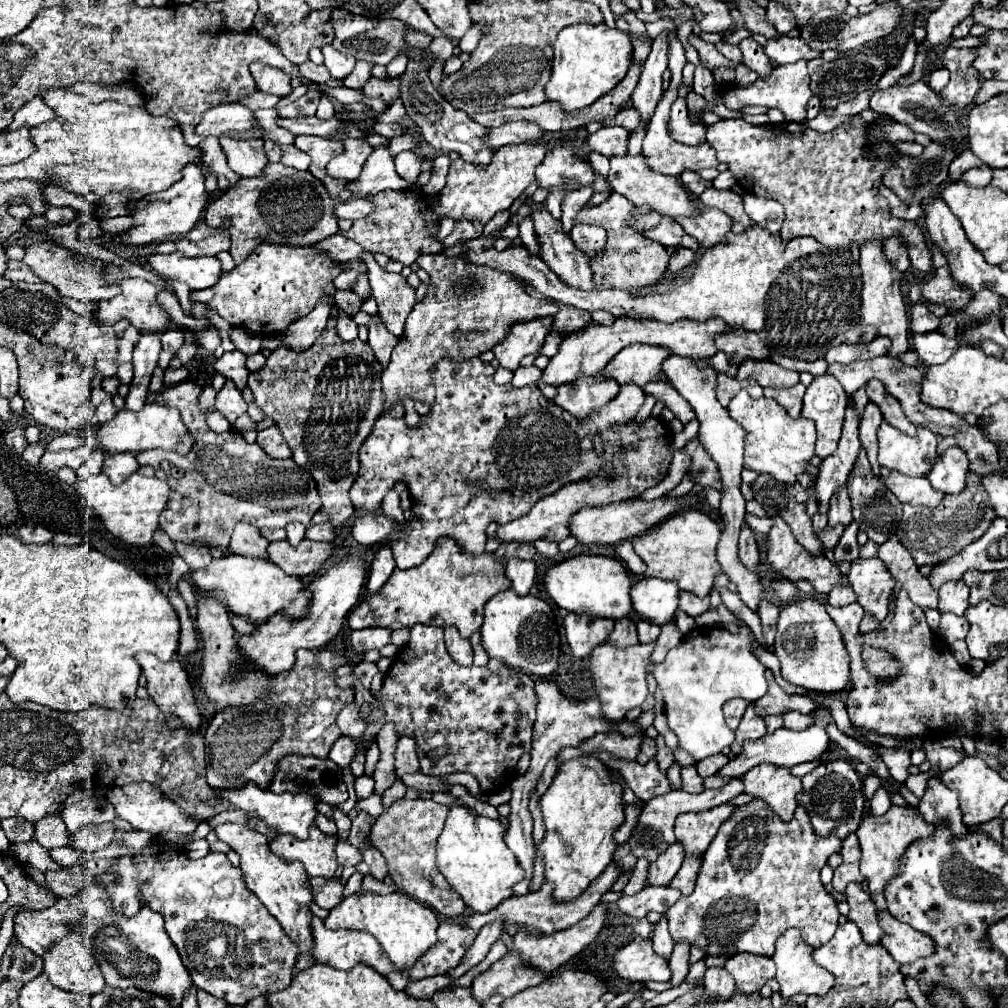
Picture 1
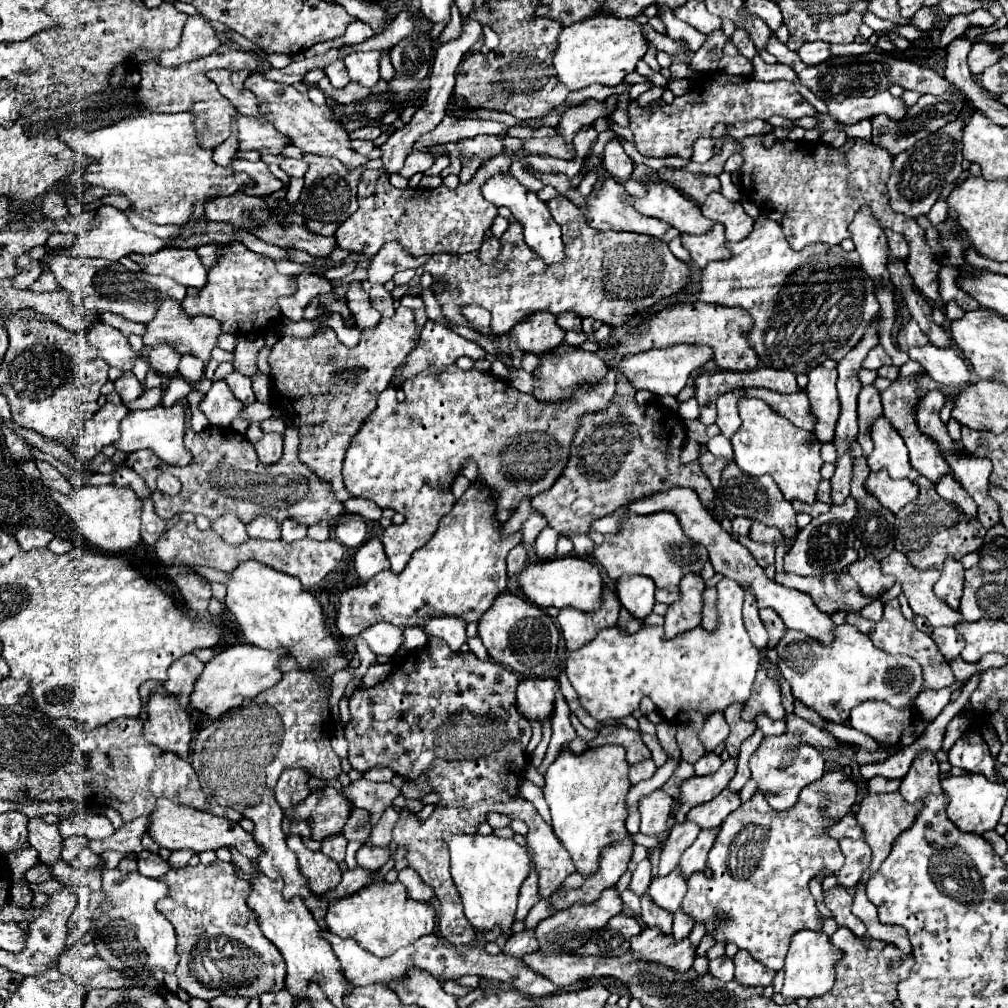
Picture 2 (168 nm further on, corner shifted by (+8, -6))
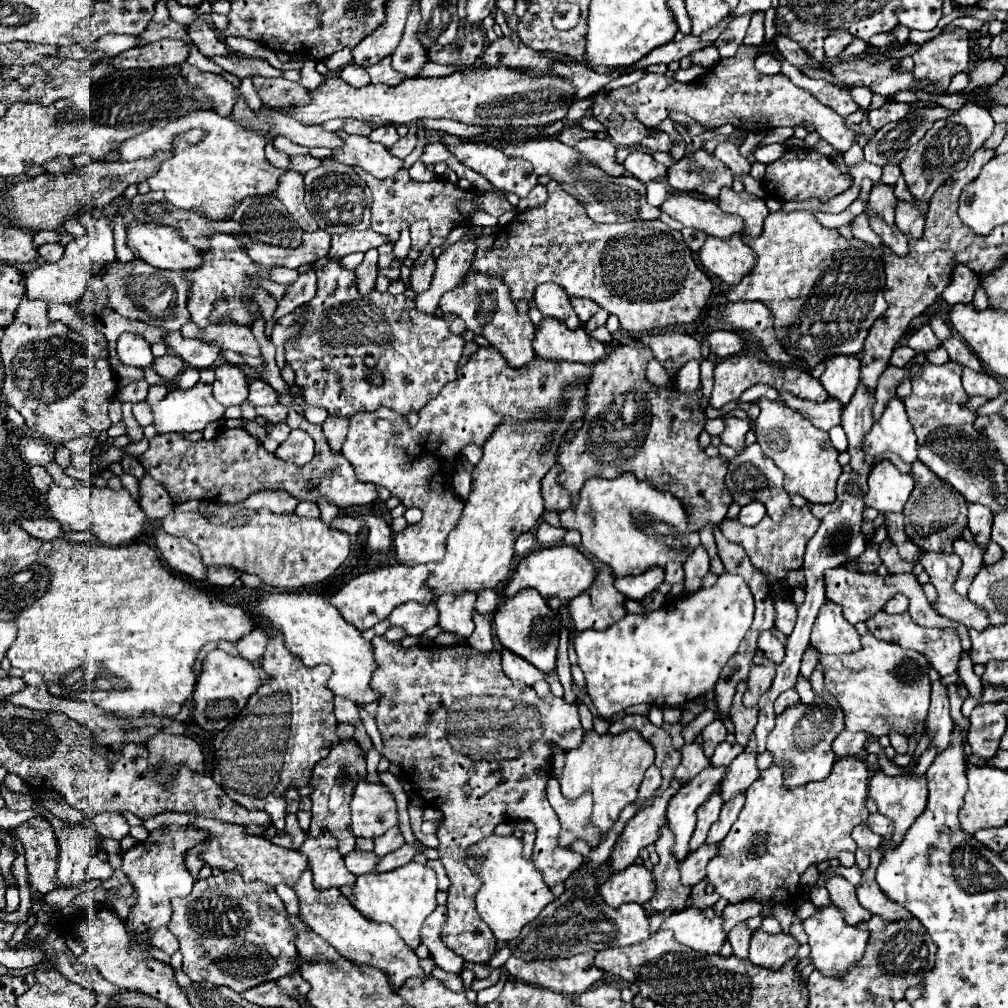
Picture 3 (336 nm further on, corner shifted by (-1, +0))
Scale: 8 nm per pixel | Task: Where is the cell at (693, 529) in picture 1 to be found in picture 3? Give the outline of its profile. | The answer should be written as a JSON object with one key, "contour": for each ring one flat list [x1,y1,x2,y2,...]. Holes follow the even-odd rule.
{"contour":[[631,474,619,478,591,478,579,492,579,500,559,512,565,530,577,528,585,552,611,566,613,576,641,574,651,566,661,566,669,560,683,562,701,542,697,532,687,530,683,504,671,494,663,494,647,482,639,482]]}

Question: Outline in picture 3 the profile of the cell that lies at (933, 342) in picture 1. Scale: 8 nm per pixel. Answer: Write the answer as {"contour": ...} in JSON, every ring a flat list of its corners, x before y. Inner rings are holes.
{"contour":[[963,368,963,388,969,396,985,396,987,400,993,400,999,396,1001,388,997,380,985,372,973,372,969,368]]}

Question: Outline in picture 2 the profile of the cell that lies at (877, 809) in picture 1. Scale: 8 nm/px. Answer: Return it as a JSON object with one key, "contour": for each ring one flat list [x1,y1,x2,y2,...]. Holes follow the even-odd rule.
{"contour":[[876,776,872,780,868,780,868,792,870,794,880,794,880,792,896,792,900,786,900,780,890,780,884,776]]}

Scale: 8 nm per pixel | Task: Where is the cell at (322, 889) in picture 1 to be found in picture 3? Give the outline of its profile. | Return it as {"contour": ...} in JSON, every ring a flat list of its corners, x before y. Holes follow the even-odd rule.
{"contour":[[417,840,417,842,413,842,413,844,403,844,401,848,397,848,395,852,391,852,391,854,387,854,387,856,383,856,381,858,381,862,377,864,377,868,375,868,375,872,389,872,389,870,395,870,395,868,399,868,399,866,403,866,403,864,407,864,407,862,411,862,413,860,413,856,415,854,419,854,423,850,423,844]]}

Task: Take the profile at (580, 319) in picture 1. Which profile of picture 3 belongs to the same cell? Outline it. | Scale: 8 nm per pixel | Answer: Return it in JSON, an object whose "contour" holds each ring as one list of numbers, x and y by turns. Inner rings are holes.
{"contour":[[571,298,571,304,573,304,577,316,581,318,581,322,587,322,595,312,599,312,599,306,587,298]]}

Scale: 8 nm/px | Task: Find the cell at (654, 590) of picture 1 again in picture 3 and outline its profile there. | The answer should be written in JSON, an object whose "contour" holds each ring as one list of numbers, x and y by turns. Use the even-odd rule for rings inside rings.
{"contour":[[649,568,647,572,639,576,625,576,615,580,615,588,631,598,631,600,643,600,649,592,653,592,663,582,663,568]]}

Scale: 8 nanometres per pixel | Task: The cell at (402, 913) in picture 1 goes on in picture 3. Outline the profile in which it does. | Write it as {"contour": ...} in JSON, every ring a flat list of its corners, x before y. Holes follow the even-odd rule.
{"contour":[[409,862,403,868,397,868,395,872,367,872,357,876,357,882,353,886,349,902,369,920,373,922,387,922,391,924,403,942,409,948,417,948,421,944,419,940,419,930,423,920,435,910,437,894,437,878,431,868,419,862]]}

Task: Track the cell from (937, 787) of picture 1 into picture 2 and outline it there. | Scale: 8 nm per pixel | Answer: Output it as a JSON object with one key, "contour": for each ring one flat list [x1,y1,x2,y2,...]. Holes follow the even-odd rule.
{"contour":[[922,752,912,762,908,774,902,778,900,794,906,802,924,800,930,794,940,794,940,780,938,780,938,760,932,752]]}

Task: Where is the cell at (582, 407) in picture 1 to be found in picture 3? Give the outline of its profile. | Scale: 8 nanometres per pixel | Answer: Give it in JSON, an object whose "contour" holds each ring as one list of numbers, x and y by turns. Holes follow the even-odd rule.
{"contour":[[543,318,535,330,533,350,539,358,567,362,597,362,605,356,605,346,591,338,585,328,569,330,561,320]]}

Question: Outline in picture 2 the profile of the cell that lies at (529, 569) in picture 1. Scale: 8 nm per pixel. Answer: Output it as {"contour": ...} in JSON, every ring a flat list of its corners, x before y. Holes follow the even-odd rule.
{"contour":[[518,544,516,548,512,548,510,554,508,554,508,558,506,558,506,562,508,562,508,578,516,578,526,568,526,564,528,564,526,548,522,544]]}

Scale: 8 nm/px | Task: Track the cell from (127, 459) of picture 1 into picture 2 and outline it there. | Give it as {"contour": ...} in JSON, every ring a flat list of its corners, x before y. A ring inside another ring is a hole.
{"contour":[[118,464,112,470,112,484,114,486,130,486,138,494,138,498,144,498,150,494,150,490,142,482,142,478,138,474,134,474,134,470,130,470,126,464]]}

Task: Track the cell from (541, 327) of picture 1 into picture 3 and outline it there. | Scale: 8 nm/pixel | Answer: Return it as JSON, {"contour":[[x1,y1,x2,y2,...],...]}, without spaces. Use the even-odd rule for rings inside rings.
{"contour":[[539,284,539,288,535,288,535,302,543,316,553,316,565,322,569,328,581,326,575,310,571,308,567,292,563,292,563,288,559,288,557,284]]}

